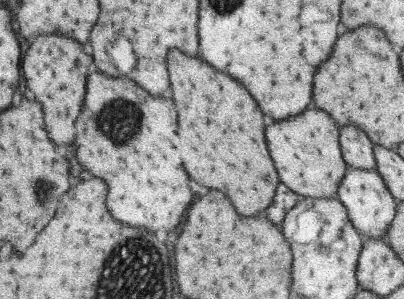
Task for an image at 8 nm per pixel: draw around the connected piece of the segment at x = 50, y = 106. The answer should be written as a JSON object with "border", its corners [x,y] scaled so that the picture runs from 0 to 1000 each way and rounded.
{"border":[[[111,110],[92,124],[57,191],[57,244],[72,298],[87,311],[111,378],[111,418],[131,478],[166,485],[186,465],[186,398],[200,371],[210,324],[210,271],[225,191],[181,130],[146,124],[146,110]]]}

